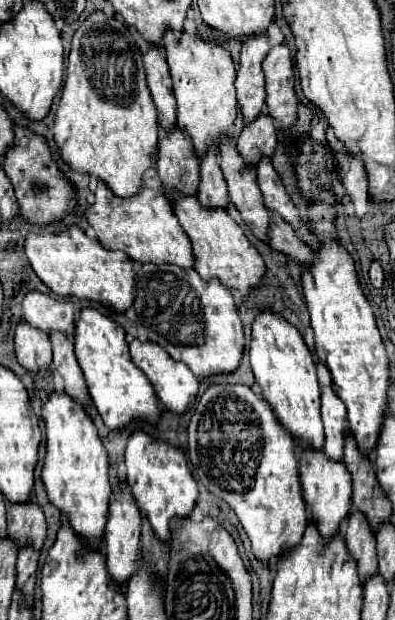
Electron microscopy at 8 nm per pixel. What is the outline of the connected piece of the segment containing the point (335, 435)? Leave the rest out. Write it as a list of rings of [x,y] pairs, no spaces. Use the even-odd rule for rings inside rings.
[[[332,387],[322,389],[322,421],[326,433],[326,443],[322,451],[330,461],[342,461],[348,419],[346,419],[346,407],[340,401],[340,397],[332,391]]]

